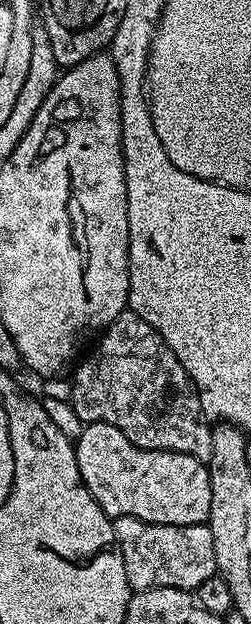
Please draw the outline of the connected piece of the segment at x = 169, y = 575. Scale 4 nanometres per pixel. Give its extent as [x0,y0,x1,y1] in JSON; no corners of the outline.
[113,517,216,593]

